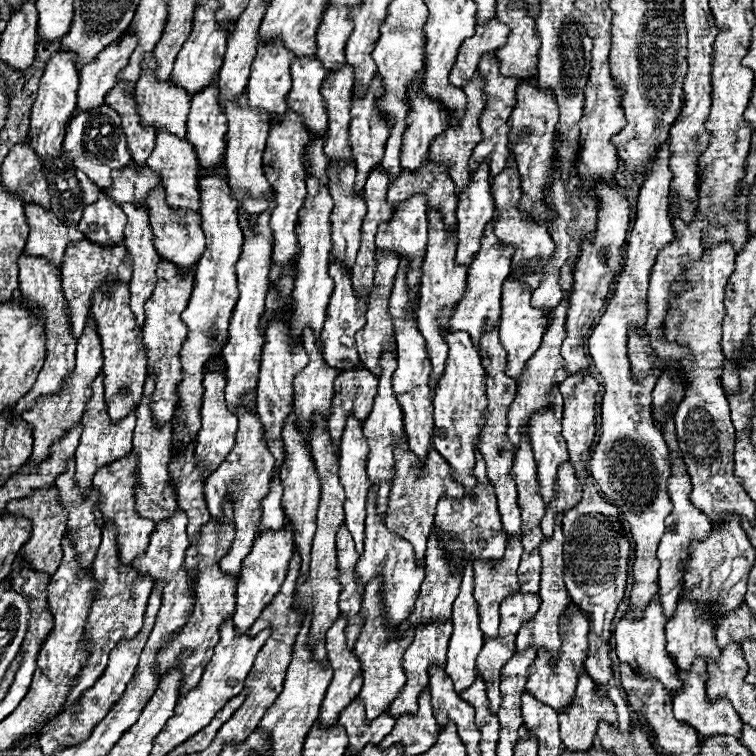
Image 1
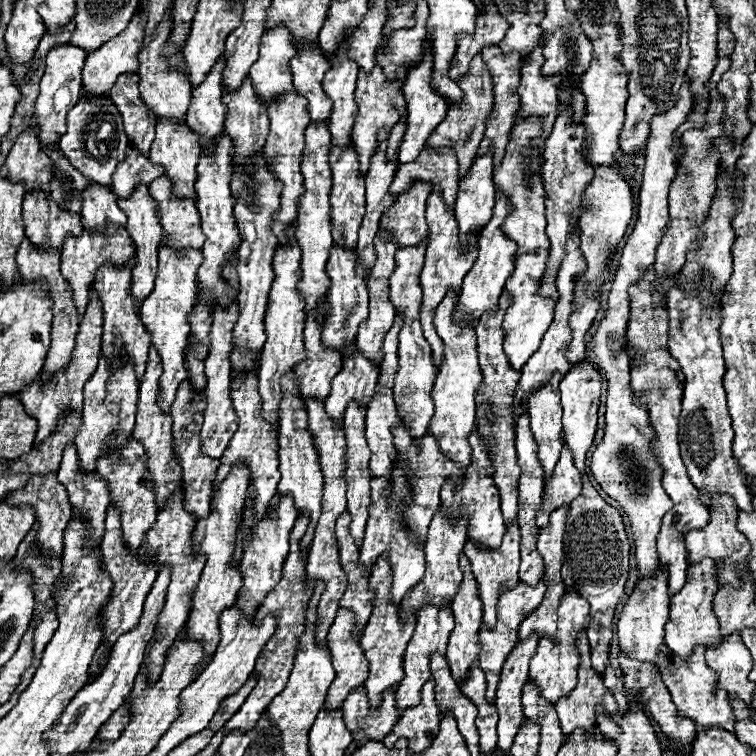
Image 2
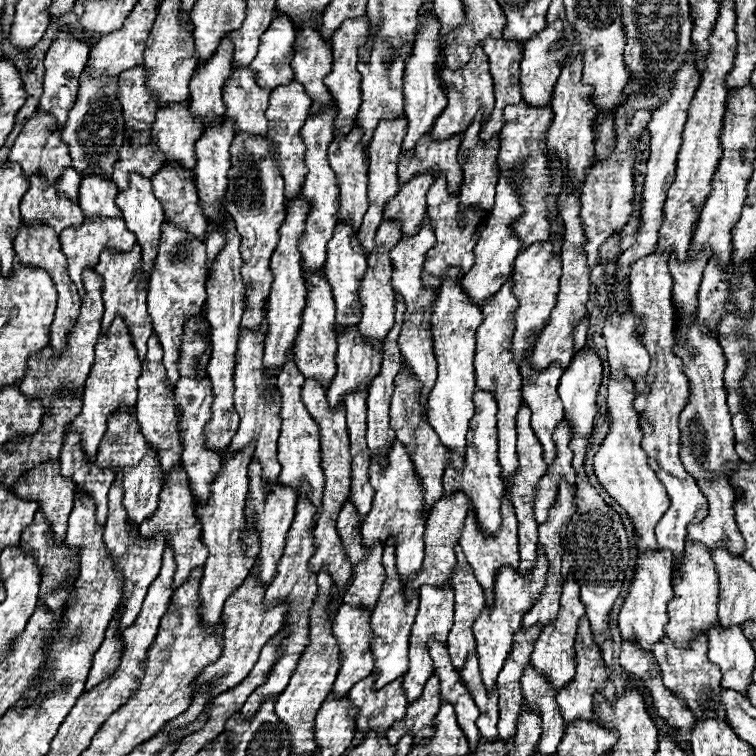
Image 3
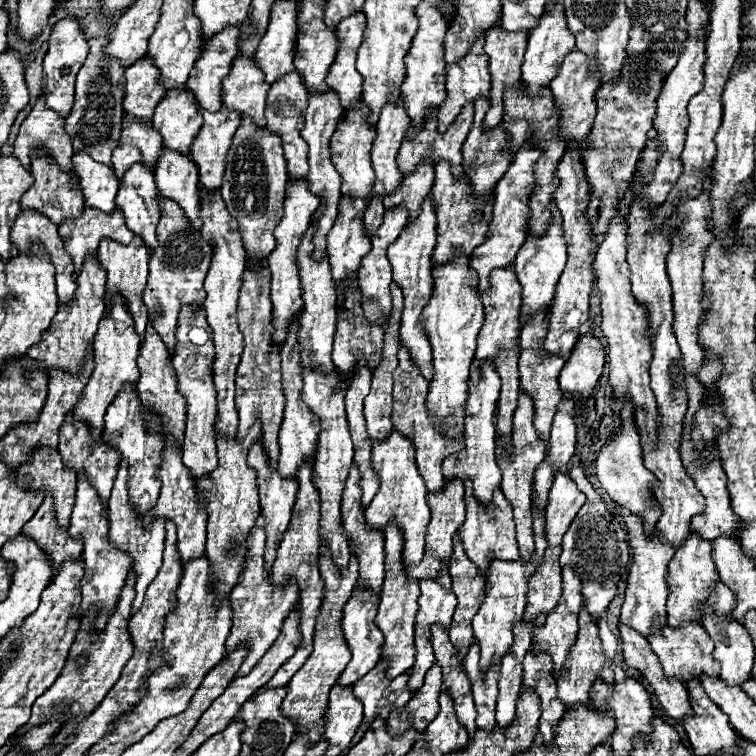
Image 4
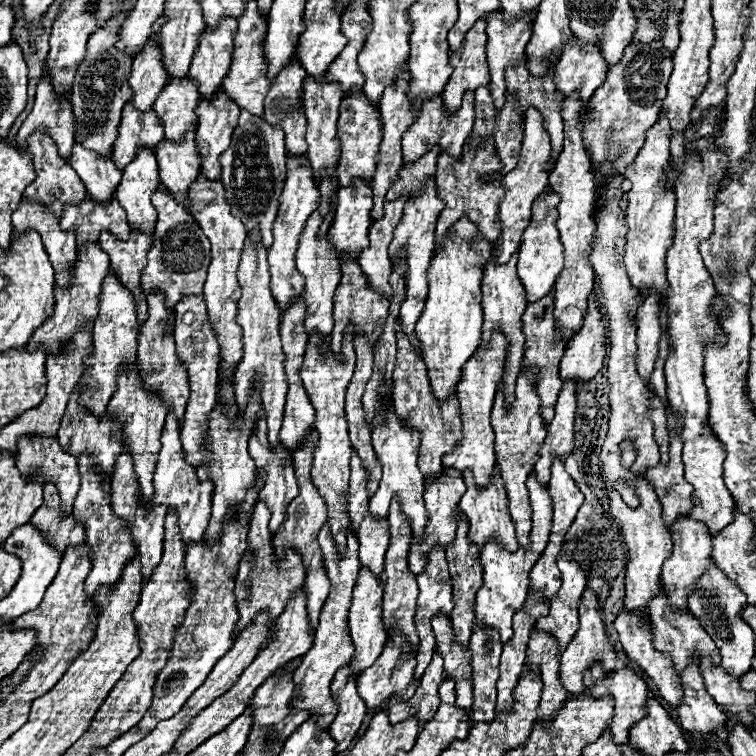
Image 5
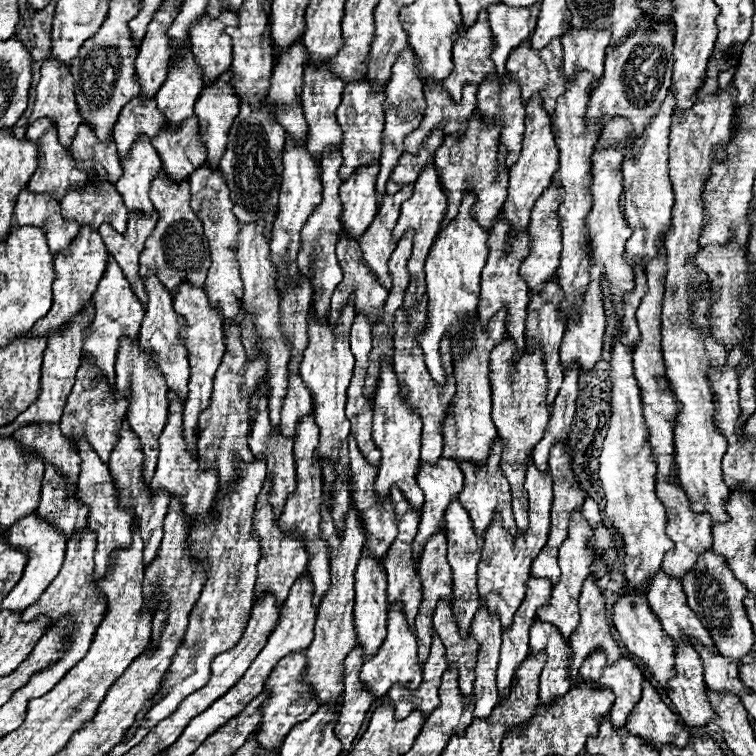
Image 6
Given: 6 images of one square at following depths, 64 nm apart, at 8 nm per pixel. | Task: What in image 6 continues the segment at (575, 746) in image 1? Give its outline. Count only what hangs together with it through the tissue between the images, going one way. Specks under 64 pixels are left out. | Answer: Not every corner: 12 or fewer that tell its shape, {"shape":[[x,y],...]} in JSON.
{"shape":[[590,574],[580,596],[580,624],[570,634],[570,680],[602,648],[618,656],[604,594]]}

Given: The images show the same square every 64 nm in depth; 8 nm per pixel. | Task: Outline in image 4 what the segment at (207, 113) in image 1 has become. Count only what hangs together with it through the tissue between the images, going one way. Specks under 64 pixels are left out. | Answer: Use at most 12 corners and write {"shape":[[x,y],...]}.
{"shape":[[234,26],[206,40],[186,86],[218,112],[238,54]]}

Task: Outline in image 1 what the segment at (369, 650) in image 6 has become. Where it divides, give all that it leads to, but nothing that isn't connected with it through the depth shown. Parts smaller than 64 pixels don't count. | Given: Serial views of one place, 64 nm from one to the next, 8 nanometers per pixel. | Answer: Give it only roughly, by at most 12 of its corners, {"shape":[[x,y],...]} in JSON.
{"shape":[[346,616],[326,634],[334,678],[322,724],[334,724],[362,688],[362,668],[346,644]]}

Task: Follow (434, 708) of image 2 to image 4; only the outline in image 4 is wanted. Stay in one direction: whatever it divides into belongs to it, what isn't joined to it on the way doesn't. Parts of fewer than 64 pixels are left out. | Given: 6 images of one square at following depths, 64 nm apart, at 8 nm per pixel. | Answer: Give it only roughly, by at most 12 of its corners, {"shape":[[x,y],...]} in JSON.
{"shape":[[442,668],[426,672],[424,686],[386,724],[398,736],[408,728],[422,732],[438,712]]}

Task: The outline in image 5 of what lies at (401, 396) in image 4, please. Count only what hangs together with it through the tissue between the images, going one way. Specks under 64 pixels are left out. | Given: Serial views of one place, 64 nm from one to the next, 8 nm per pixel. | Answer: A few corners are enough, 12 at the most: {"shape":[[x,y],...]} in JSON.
{"shape":[[398,322],[394,406],[420,432],[418,468],[442,472],[460,440],[458,400],[438,400]]}

